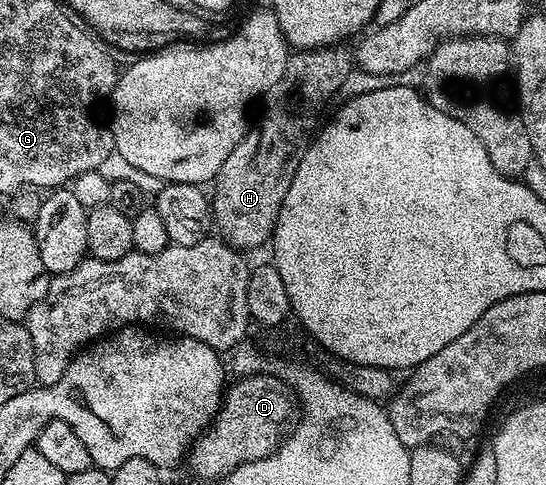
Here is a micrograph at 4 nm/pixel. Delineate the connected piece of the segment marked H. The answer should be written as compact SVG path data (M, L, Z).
M346 45L335 47L318 47L315 51L295 50L286 62L284 73L276 85L266 92L266 112L258 124L251 126L246 135L228 153L228 161L220 165L218 176L212 181L212 210L214 212L214 227L217 234L231 247L249 253L253 247L262 247L271 242L274 226L280 213L280 205L284 205L284 197L288 193L288 185L292 185L292 177L296 177L296 169L310 147L310 140L319 130L318 114L322 106L330 98L337 96L348 73L356 67L351 48Z

